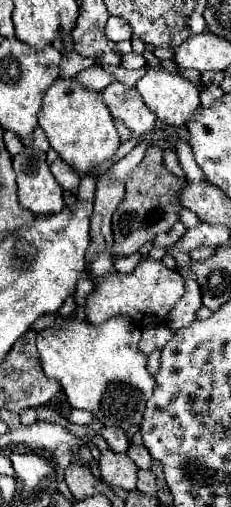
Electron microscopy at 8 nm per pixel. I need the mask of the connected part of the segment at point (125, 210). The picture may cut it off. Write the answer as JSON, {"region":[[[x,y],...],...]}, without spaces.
{"region":[[[152,143],[140,161],[140,165],[132,171],[132,175],[126,181],[126,195],[124,201],[118,205],[116,213],[112,215],[112,253],[114,257],[128,257],[136,253],[144,243],[152,241],[158,233],[168,233],[172,225],[178,221],[178,215],[174,211],[174,201],[180,197],[180,189],[186,185],[186,181],[176,179],[164,169],[162,163],[162,147]]]}

